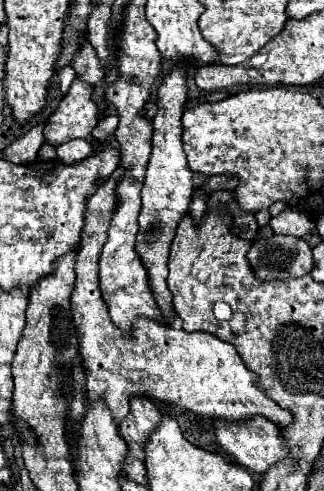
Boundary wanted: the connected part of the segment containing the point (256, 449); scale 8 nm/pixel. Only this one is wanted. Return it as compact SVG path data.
M257 417L255 421L245 421L243 425L229 425L227 421L215 421L215 429L219 445L233 457L233 461L259 475L267 473L275 463L283 461L291 453L291 447L287 445L287 439L283 437L281 429L275 423L267 421L265 417Z

